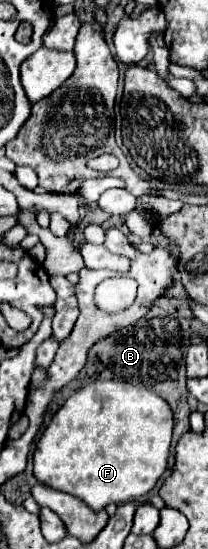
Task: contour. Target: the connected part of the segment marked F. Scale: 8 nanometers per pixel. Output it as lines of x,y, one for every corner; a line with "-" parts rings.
93,381
71,395
53,415
33,453
35,477
79,497
93,511
149,493
169,463
173,411
155,391
127,381

